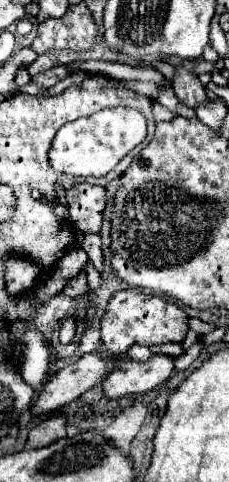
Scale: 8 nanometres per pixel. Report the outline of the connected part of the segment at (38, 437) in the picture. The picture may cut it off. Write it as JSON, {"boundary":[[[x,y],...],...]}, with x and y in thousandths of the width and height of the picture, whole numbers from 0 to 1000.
{"boundary":[[[227,861],[131,890],[122,923],[140,932],[175,932],[175,927],[227,923],[245,911],[271,911],[271,907],[288,907],[288,869],[279,861]]]}

